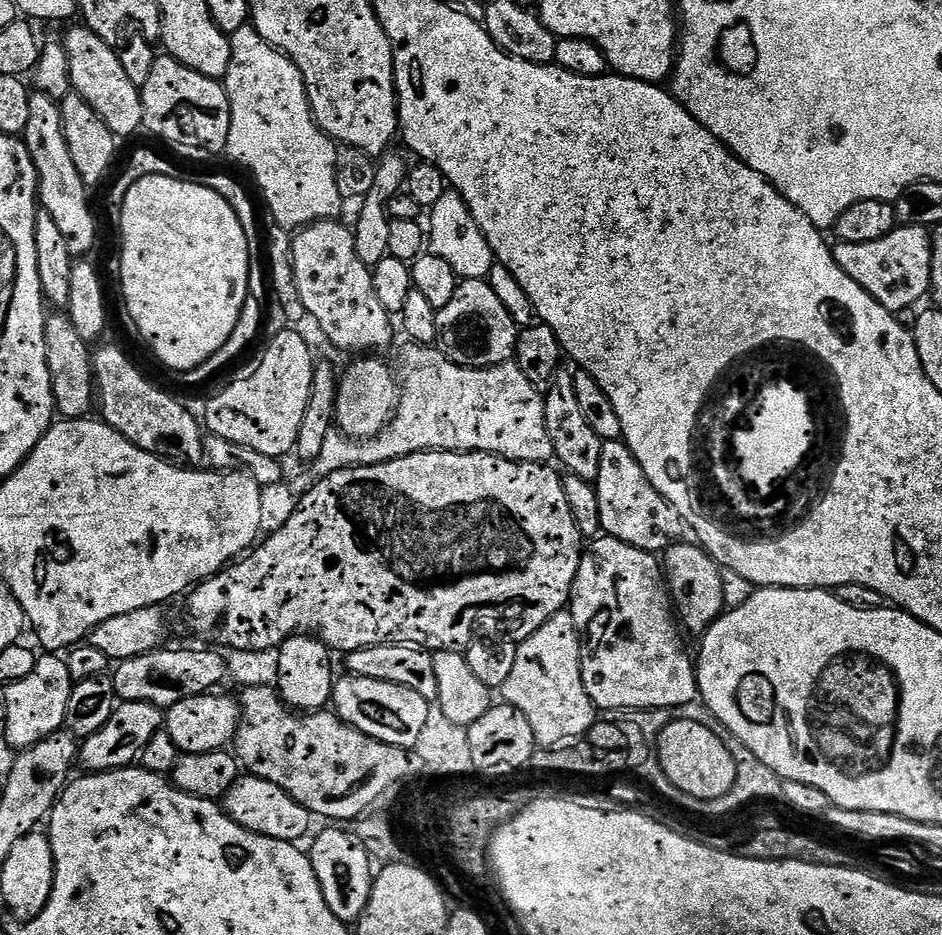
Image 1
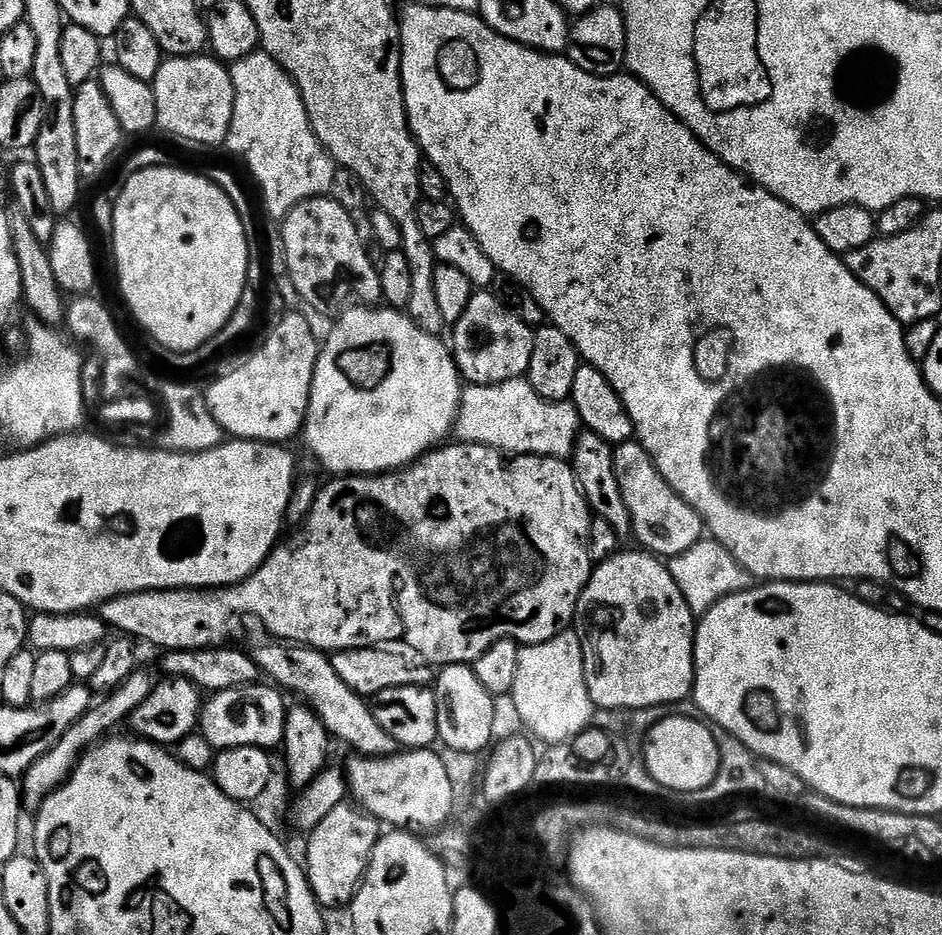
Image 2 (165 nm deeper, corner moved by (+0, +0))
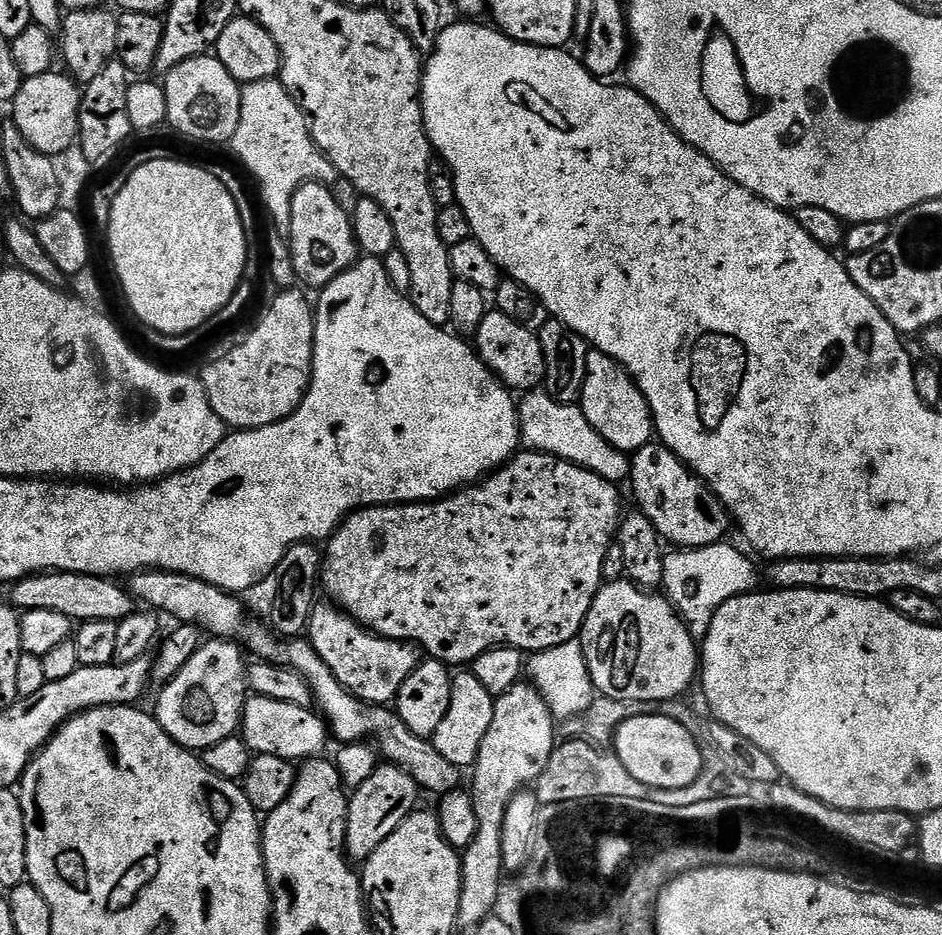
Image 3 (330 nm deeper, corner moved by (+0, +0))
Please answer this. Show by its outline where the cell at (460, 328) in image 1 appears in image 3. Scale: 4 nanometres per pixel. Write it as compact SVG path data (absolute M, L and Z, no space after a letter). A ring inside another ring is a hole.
M489 310L482 318L482 326L476 331L474 347L484 359L484 364L513 393L527 394L543 385L546 358L540 337L537 333L526 330L526 326L518 326L514 318L506 318L506 314Z

